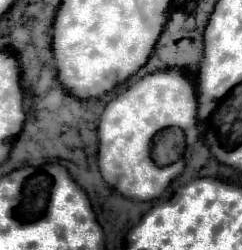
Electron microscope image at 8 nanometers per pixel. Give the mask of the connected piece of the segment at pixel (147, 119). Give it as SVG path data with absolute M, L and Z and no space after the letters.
M180 69L150 73L104 107L98 123L98 169L102 179L122 197L136 201L158 199L170 181L182 173L184 159L164 169L156 167L150 159L150 141L166 127L180 127L186 133L188 147L196 143L198 133L194 85Z

